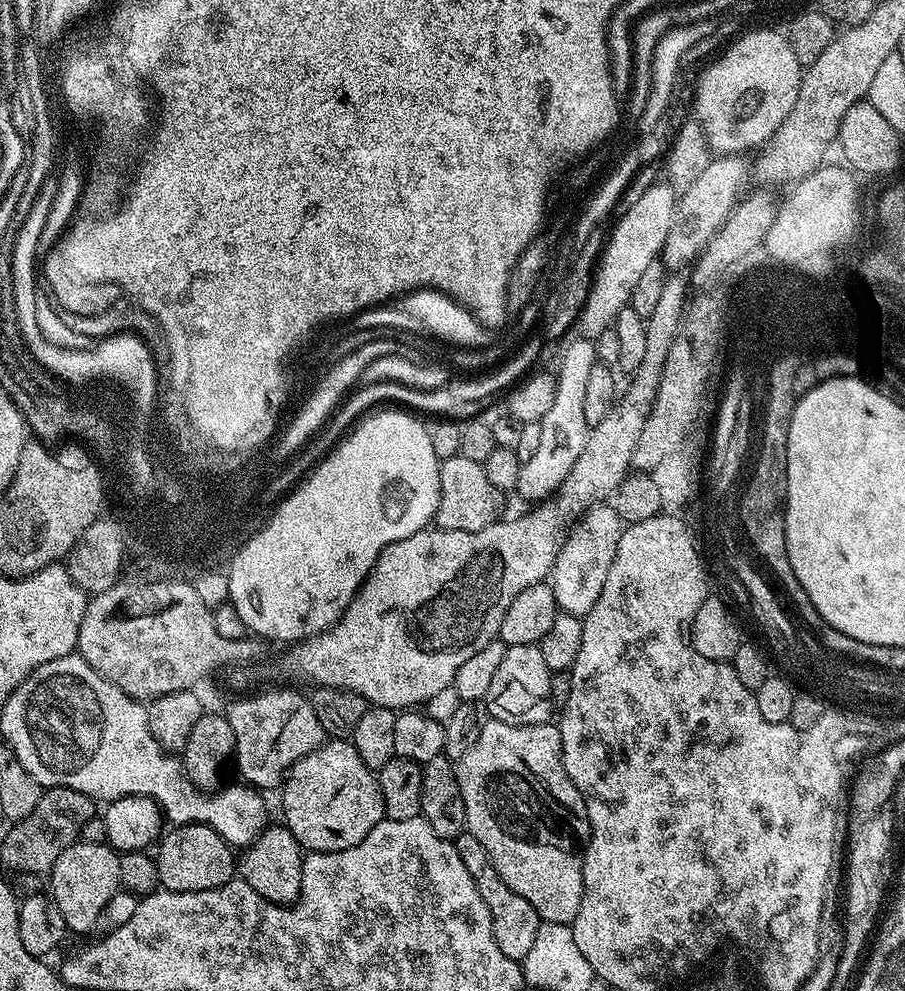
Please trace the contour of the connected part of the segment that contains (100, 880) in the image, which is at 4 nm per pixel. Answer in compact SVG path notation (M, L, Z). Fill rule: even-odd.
M81 839L66 846L66 850L58 854L50 873L52 879L50 895L58 906L69 933L88 932L96 928L98 914L102 914L106 902L110 902L110 898L114 898L114 894L121 891L118 878L120 858L121 853L106 842L95 844Z

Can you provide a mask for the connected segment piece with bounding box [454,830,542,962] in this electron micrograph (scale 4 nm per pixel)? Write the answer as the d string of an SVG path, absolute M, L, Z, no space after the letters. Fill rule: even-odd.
M463 831L456 837L455 841L458 854L462 858L462 866L470 870L470 878L474 878L474 886L478 886L478 894L482 894L482 902L486 902L486 910L490 910L490 918L494 926L494 942L498 942L498 950L506 954L506 958L522 962L526 954L530 954L530 946L534 946L534 938L538 934L538 926L542 922L540 915L522 898L522 894L514 894L502 878L498 878L498 870L490 862L482 842L474 838L474 834Z

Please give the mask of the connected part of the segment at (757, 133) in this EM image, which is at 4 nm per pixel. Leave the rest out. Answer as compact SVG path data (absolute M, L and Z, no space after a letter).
M767 27L737 35L716 58L705 72L703 69L699 73L695 87L694 116L704 127L708 147L720 156L759 149L794 110L802 65L787 35L781 31L773 36Z

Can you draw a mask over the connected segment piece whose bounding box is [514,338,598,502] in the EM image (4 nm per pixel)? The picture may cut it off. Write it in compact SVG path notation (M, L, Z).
M575 338L564 348L564 357L560 360L560 369L555 369L556 393L554 406L540 419L536 436L536 449L532 457L525 459L520 466L515 495L524 500L542 502L551 497L566 482L566 474L578 462L582 450L588 441L590 425L586 422L586 414L582 402L586 399L586 381L590 379L590 370L598 363L593 341L588 338Z

